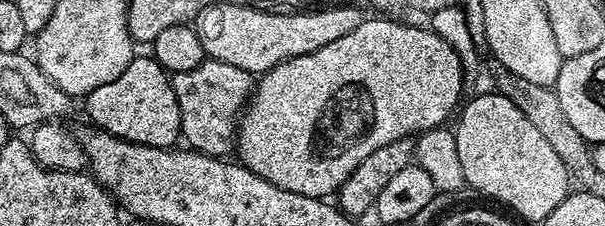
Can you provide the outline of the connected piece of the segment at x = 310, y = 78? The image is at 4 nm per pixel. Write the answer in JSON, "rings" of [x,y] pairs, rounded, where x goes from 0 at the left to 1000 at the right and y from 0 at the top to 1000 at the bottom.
{"rings":[[[600,80],[592,119],[577,137],[569,164],[562,164],[507,243],[460,279],[448,314],[438,319],[428,345],[433,350],[428,367],[425,354],[397,513],[390,602],[390,686],[400,735],[436,783],[440,801],[450,801],[450,819],[456,819],[463,836],[476,836],[517,881],[539,881],[550,845],[554,858],[564,832],[565,805],[592,743],[595,712],[602,712],[602,695],[608,695],[621,659],[651,633],[661,611],[704,580],[707,566],[732,558],[739,540],[737,522],[744,504],[744,522],[752,504],[754,478],[765,434],[767,336],[762,261],[755,243],[755,226],[747,217],[747,199],[740,199],[739,181],[731,177],[719,137],[699,119],[683,119],[678,102],[656,102],[651,84]]]}

